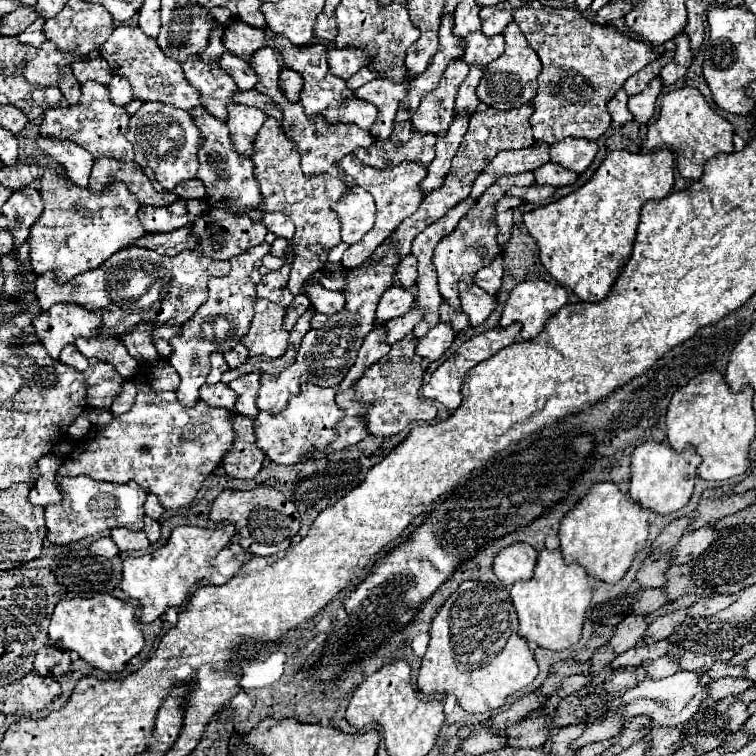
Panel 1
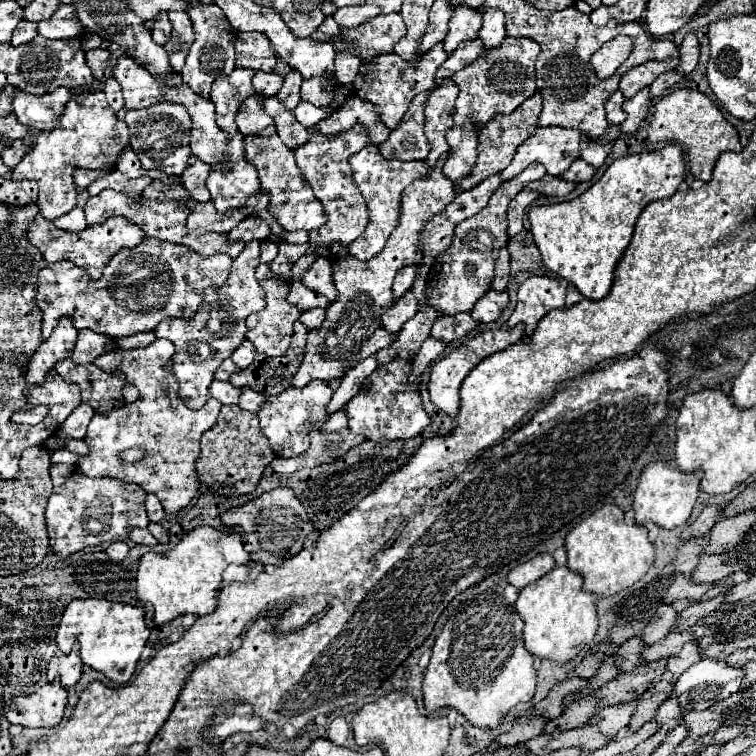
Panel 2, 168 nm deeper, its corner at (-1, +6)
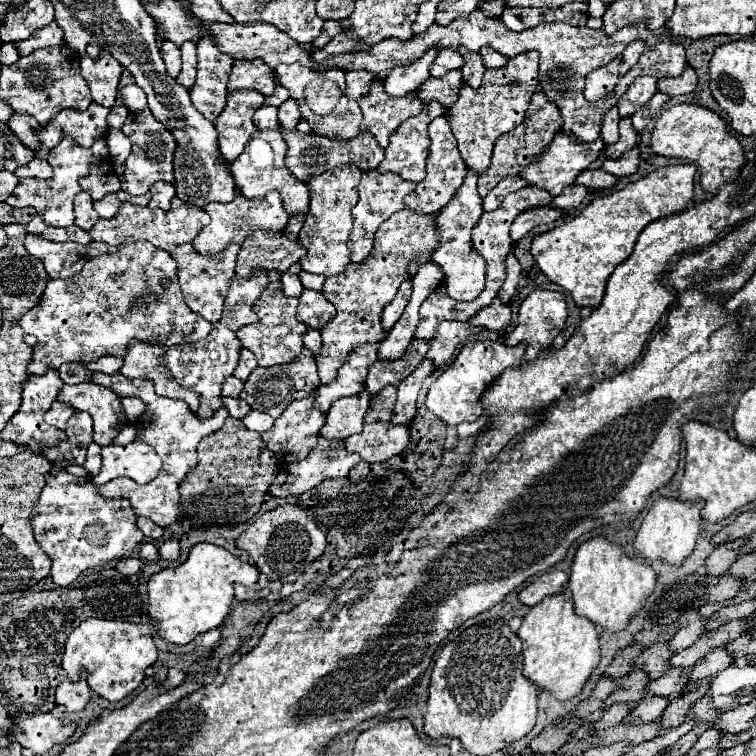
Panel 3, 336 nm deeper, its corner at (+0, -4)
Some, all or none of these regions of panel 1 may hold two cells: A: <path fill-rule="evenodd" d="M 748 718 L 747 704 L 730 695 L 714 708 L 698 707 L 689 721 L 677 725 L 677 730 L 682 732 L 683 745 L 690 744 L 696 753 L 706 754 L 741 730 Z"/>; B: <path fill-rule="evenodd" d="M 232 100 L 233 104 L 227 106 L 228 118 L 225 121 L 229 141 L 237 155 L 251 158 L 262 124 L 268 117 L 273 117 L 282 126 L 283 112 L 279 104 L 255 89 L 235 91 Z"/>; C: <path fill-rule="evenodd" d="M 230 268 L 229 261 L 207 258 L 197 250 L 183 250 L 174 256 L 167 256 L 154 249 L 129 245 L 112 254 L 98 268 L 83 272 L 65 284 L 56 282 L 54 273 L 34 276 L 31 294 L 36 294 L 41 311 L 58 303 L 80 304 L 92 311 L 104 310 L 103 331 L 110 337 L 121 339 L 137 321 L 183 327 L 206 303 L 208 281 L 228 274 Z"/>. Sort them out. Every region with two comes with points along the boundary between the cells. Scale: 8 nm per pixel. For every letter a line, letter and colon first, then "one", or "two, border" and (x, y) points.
A: one
B: two, border (233, 103), (254, 105), (268, 116)
C: one

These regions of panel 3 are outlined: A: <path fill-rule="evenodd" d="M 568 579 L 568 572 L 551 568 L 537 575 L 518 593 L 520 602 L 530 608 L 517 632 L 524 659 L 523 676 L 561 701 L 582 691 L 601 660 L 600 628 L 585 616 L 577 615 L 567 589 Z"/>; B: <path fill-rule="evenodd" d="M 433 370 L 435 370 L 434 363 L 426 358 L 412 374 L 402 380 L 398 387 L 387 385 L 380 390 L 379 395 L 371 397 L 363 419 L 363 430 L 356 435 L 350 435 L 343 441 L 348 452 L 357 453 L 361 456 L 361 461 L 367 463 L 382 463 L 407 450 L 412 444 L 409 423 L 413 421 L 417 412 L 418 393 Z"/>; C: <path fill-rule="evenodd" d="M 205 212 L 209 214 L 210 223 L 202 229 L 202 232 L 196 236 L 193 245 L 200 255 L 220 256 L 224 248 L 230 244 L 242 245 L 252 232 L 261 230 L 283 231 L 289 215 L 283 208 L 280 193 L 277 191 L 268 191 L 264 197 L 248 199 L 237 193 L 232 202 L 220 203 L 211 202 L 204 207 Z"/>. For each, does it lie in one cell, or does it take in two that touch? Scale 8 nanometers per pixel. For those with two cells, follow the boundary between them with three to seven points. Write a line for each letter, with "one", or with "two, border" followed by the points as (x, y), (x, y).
A: two, border (567, 591), (546, 595), (537, 603), (528, 606)
B: two, border (397, 387), (391, 420), (394, 423), (408, 424)
C: one

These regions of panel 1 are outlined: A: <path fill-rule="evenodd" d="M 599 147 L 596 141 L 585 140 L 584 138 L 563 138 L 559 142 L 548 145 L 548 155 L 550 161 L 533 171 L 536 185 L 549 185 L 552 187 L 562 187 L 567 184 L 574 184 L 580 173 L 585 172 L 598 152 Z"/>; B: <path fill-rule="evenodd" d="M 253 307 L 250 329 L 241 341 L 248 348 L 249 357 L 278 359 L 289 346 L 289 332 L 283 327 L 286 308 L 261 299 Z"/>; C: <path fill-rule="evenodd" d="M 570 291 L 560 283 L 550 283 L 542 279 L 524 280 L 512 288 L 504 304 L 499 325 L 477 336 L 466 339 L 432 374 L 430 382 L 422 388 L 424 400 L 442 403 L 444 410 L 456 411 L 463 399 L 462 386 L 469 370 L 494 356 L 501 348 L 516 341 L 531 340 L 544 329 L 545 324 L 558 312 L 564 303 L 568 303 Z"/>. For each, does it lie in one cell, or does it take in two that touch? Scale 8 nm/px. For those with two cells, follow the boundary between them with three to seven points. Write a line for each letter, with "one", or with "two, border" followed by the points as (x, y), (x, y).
A: two, border (550, 161), (554, 161), (578, 174)
B: one
C: two, border (499, 326), (506, 326), (516, 321), (520, 325), (520, 339)

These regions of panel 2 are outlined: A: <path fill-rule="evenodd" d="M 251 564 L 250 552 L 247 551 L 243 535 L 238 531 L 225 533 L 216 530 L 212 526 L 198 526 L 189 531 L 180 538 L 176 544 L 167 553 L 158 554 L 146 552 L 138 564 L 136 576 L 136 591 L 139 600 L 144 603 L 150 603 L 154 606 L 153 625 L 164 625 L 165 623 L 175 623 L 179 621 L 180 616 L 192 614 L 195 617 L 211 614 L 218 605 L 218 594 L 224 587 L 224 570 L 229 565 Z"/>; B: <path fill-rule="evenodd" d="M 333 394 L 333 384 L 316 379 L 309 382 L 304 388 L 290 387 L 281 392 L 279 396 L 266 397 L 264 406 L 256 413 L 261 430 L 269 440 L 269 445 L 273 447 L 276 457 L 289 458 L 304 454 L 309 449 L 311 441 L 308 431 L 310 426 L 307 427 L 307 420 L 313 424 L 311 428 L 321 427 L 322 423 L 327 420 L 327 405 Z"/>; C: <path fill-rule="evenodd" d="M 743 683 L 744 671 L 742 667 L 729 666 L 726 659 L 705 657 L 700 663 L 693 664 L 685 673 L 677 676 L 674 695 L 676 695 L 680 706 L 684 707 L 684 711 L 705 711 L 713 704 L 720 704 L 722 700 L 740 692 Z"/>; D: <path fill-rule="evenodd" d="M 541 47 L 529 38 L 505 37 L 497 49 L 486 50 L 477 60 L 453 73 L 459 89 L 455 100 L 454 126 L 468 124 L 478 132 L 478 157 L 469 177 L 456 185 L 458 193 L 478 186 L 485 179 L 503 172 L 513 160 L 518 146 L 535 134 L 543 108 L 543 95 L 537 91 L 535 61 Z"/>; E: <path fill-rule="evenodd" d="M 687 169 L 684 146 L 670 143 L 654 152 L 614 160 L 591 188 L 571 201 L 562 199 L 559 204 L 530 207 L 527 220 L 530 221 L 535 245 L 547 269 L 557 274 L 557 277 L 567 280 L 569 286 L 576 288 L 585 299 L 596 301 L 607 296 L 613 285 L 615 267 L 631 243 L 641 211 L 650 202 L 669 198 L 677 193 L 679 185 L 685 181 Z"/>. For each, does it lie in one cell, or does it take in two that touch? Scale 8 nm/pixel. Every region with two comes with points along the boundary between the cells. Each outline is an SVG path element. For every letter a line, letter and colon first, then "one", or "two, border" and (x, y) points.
A: one
B: one
C: one
D: two, border (536, 91), (511, 113), (496, 114), (478, 132)
E: one

